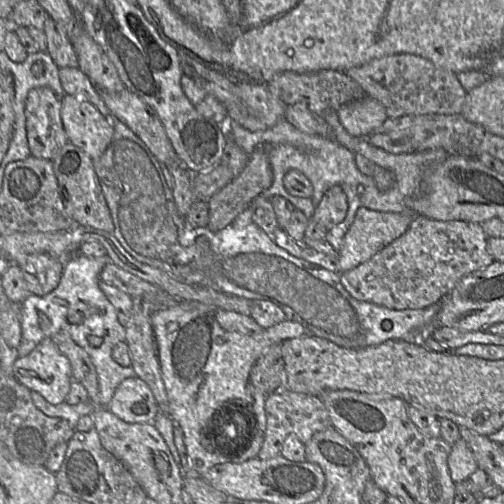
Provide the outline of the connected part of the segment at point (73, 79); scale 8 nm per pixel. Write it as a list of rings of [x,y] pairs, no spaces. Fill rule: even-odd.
[[[66,67],[60,71],[65,95],[85,96],[104,116],[110,116],[99,90],[79,67]]]

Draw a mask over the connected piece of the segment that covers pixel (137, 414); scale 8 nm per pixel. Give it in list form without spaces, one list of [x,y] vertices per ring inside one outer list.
[[[138,377],[122,381],[105,408],[127,423],[153,423],[161,411],[150,387]]]

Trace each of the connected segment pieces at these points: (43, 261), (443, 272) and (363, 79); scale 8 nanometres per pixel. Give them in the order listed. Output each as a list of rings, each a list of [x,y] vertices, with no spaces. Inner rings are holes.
[[[36,253],[20,258],[17,263],[10,265],[17,265],[21,269],[27,288],[32,295],[43,296],[58,286],[66,260],[52,257],[47,253]]]
[[[415,215],[406,231],[368,261],[341,273],[341,282],[355,299],[393,310],[421,309],[449,293],[466,275],[495,260],[488,251],[482,224],[461,220],[439,221]]]
[[[400,53],[376,58],[345,72],[360,85],[365,96],[378,100],[385,107],[388,118],[424,114],[457,114],[462,112],[465,102],[466,92],[457,74],[437,67],[430,60],[414,54]]]

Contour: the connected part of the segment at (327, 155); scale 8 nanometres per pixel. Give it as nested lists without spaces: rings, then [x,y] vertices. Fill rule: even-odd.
[[[285,118],[276,125],[264,131],[249,131],[236,123],[230,123],[231,133],[229,138],[249,156],[260,146],[268,147],[269,162],[273,170],[273,182],[270,188],[264,190],[259,196],[271,200],[273,197],[282,196],[287,199],[288,192],[283,186],[284,175],[296,170],[306,176],[313,186],[311,200],[316,206],[323,195],[334,185],[340,185],[347,196],[348,210],[344,219],[335,225],[325,239],[339,254],[344,237],[354,221],[359,208],[367,208],[379,212],[401,213],[409,211],[410,200],[418,194],[422,182],[423,173],[431,166],[440,163],[447,157],[447,152],[442,148],[436,148],[409,154],[392,154],[374,145],[360,140],[357,151],[339,145],[334,139],[308,135],[297,130]],[[361,154],[378,166],[391,171],[395,181],[385,191],[379,190],[373,178],[359,171],[355,163],[355,155]]]

